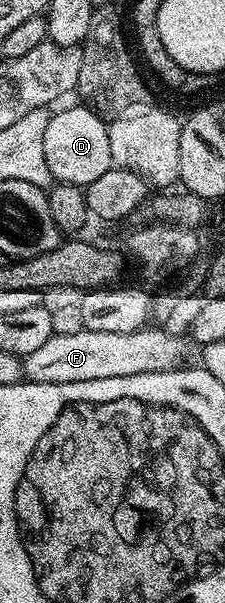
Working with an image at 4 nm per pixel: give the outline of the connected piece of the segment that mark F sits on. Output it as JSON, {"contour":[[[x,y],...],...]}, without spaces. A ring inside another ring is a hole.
{"contour":[[[147,325],[136,333],[96,333],[83,329],[80,333],[54,335],[36,353],[22,359],[25,378],[31,383],[71,383],[72,381],[96,381],[104,377],[132,377],[136,373],[160,373],[176,371],[191,362],[190,354],[195,354],[196,347],[185,334],[177,335],[174,331],[161,331],[160,328]]]}

